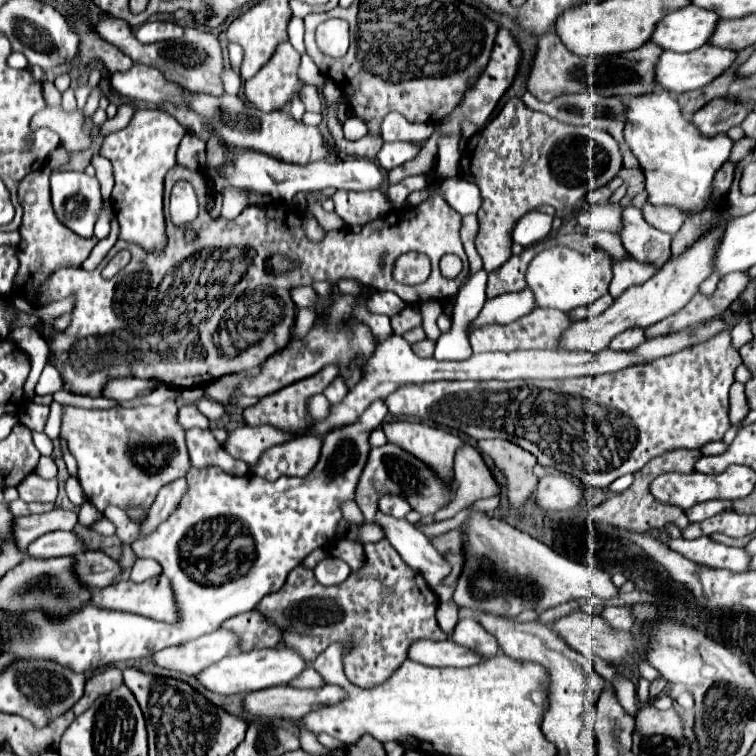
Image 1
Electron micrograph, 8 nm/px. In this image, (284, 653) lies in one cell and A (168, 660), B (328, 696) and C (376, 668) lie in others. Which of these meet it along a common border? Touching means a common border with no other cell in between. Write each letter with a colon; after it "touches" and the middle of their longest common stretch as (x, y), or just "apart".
A: touches (217, 660)
B: touches (265, 687)
C: touches (295, 651)

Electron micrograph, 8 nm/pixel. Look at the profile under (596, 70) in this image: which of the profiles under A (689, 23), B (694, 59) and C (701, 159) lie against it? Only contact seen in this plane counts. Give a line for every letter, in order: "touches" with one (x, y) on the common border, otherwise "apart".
A: touches (655, 45)
B: touches (654, 71)
C: touches (643, 93)

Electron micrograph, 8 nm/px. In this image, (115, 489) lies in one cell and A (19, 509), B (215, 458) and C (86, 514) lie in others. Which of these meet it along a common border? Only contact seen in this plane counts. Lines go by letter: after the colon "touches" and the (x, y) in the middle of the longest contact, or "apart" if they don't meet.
A: apart
B: touches (187, 448)
C: touches (94, 506)

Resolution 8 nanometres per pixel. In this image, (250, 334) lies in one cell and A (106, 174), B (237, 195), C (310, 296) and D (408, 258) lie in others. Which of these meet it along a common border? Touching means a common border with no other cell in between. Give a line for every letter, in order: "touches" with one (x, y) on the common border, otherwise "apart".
A: apart
B: touches (235, 217)
C: touches (292, 298)
D: touches (414, 284)

